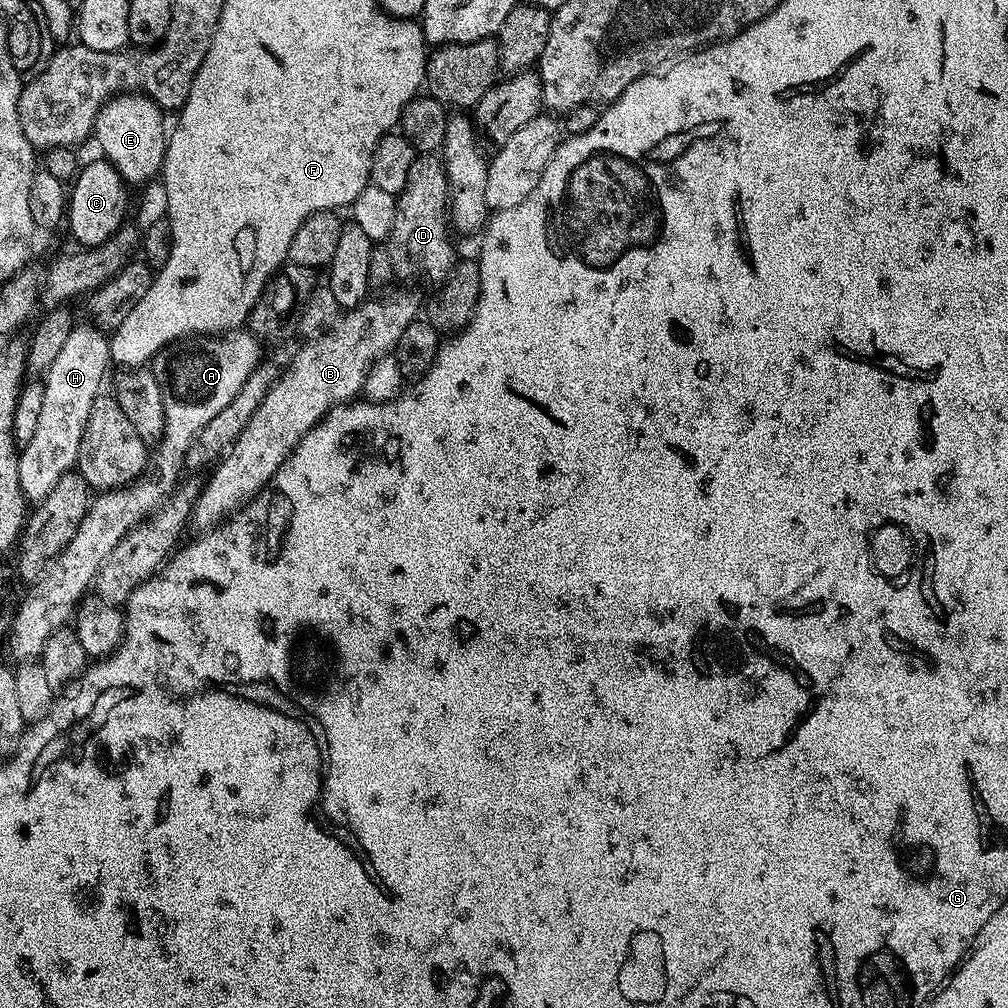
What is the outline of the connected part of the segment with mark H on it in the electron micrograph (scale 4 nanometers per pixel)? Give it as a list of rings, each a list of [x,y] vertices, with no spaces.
[[[73,334],[62,346],[54,366],[42,381],[42,414],[38,416],[34,438],[21,449],[19,460],[19,485],[25,499],[35,504],[45,500],[56,487],[63,483],[70,470],[76,468],[78,450],[86,422],[97,405],[96,395],[100,383],[110,369],[110,344],[100,336]]]

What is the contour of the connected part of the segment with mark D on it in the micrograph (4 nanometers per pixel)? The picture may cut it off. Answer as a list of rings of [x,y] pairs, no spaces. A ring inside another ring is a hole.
[[[417,155],[416,161],[410,166],[410,174],[406,177],[406,186],[395,197],[396,209],[394,222],[386,239],[386,251],[392,263],[392,275],[397,281],[417,280],[420,284],[439,286],[452,275],[458,257],[448,252],[452,248],[450,233],[450,220],[446,215],[448,211],[448,179],[444,174],[444,166],[439,155]]]

